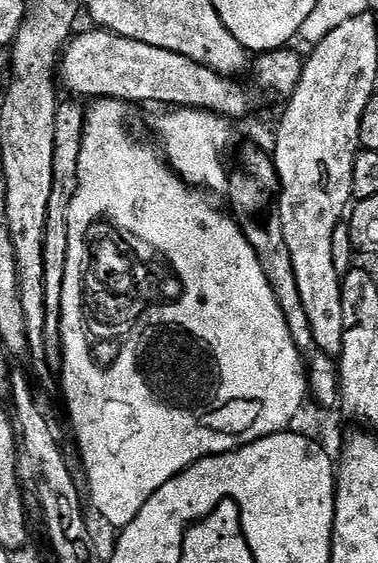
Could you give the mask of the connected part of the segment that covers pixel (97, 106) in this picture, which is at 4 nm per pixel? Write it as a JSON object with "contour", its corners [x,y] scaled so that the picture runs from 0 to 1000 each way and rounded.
{"contour":[[[257,174],[249,176],[228,190],[230,211],[225,213],[225,227],[220,229],[220,247],[214,249],[214,284],[204,291],[204,320],[209,321],[209,332],[204,341],[193,348],[188,361],[198,364],[198,394],[241,394],[225,409],[225,440],[230,440],[230,472],[241,472],[241,545],[259,552],[265,547],[336,547],[336,533],[341,526],[352,522],[331,522],[331,517],[347,515],[347,519],[410,519],[410,522],[479,522],[479,536],[468,536],[468,544],[442,549],[429,558],[429,572],[442,575],[463,575],[463,579],[426,579],[421,575],[405,575],[394,583],[373,583],[360,593],[352,595],[347,611],[339,611],[333,622],[325,623],[325,636],[315,636],[315,650],[304,650],[304,657],[294,657],[294,664],[262,664],[262,657],[251,657],[251,650],[241,650],[241,636],[230,636],[230,607],[220,607],[220,593],[177,593],[177,600],[161,609],[161,659],[167,657],[167,707],[177,712],[177,735],[188,741],[188,757],[198,762],[198,785],[204,794],[204,805],[220,817],[220,835],[230,842],[230,869],[228,876],[241,877],[241,892],[251,897],[251,906],[286,927],[288,933],[304,934],[302,938],[323,938],[339,934],[354,920],[362,917],[362,909],[373,909],[373,902],[384,902],[384,888],[394,888],[394,881],[405,881],[405,874],[415,874],[415,867],[426,867],[447,853],[458,853],[484,835],[497,835],[513,821],[526,821],[534,813],[556,813],[563,806],[593,806],[608,799],[624,799],[632,792],[646,792],[661,785],[677,785],[690,782],[701,774],[714,771],[746,771],[762,762],[759,757],[780,741],[791,735],[791,726],[802,721],[802,712],[815,712],[817,687],[812,682],[812,659],[807,655],[804,631],[786,618],[786,611],[775,604],[775,597],[765,590],[765,575],[754,568],[754,554],[743,554],[743,540],[733,540],[733,526],[722,519],[722,512],[712,504],[706,496],[706,485],[701,476],[690,469],[690,462],[680,455],[680,448],[669,444],[669,433],[659,433],[653,421],[643,417],[643,403],[608,378],[587,380],[579,375],[579,366],[569,359],[558,359],[561,346],[540,341],[534,336],[500,330],[450,295],[442,293],[429,272],[407,258],[386,259],[378,252],[357,252],[357,245],[333,231],[336,210],[325,204],[331,195],[328,183],[312,181],[304,174]]]}

